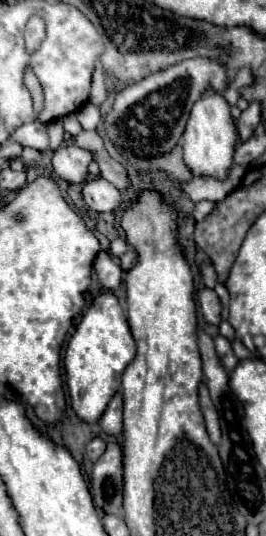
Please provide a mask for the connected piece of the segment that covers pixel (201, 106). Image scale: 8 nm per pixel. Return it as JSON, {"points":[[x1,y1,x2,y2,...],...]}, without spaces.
{"points":[[209,95,209,99,199,99,193,105,183,135,183,159,185,165,191,169,191,173,199,177,213,177,225,181,233,165,235,143,237,143,237,129,227,101,221,95]]}

